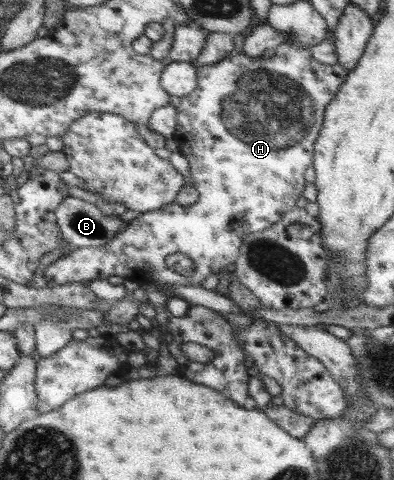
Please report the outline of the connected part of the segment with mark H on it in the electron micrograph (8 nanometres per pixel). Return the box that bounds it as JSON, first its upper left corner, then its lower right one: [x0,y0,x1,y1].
[43,42,349,286]

